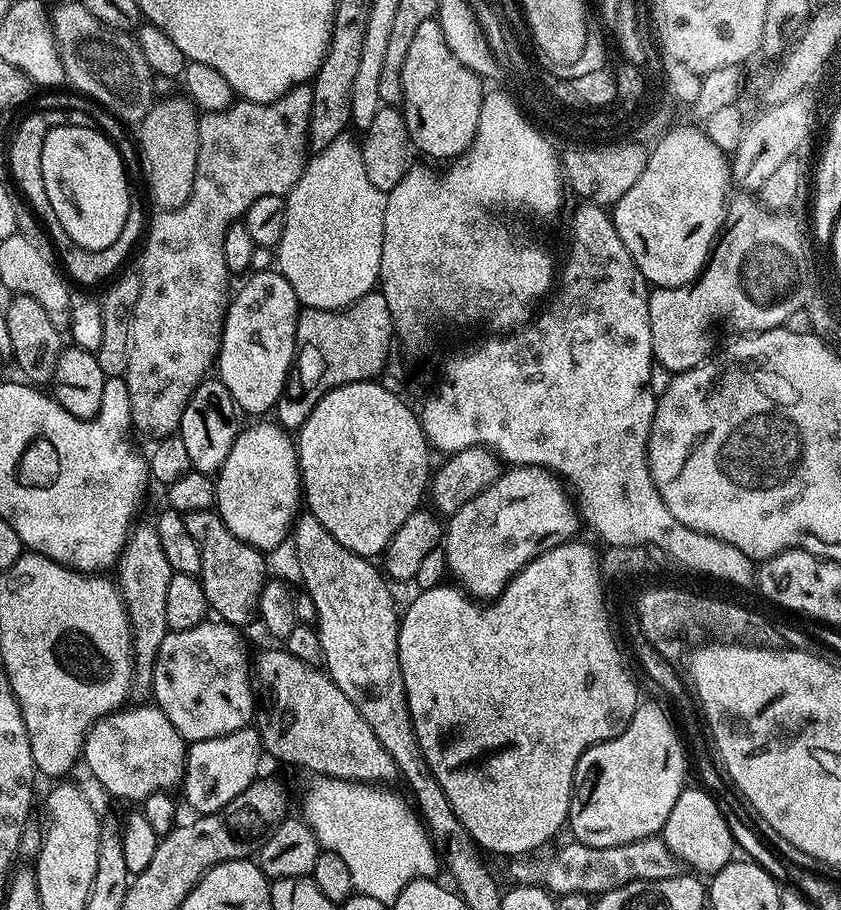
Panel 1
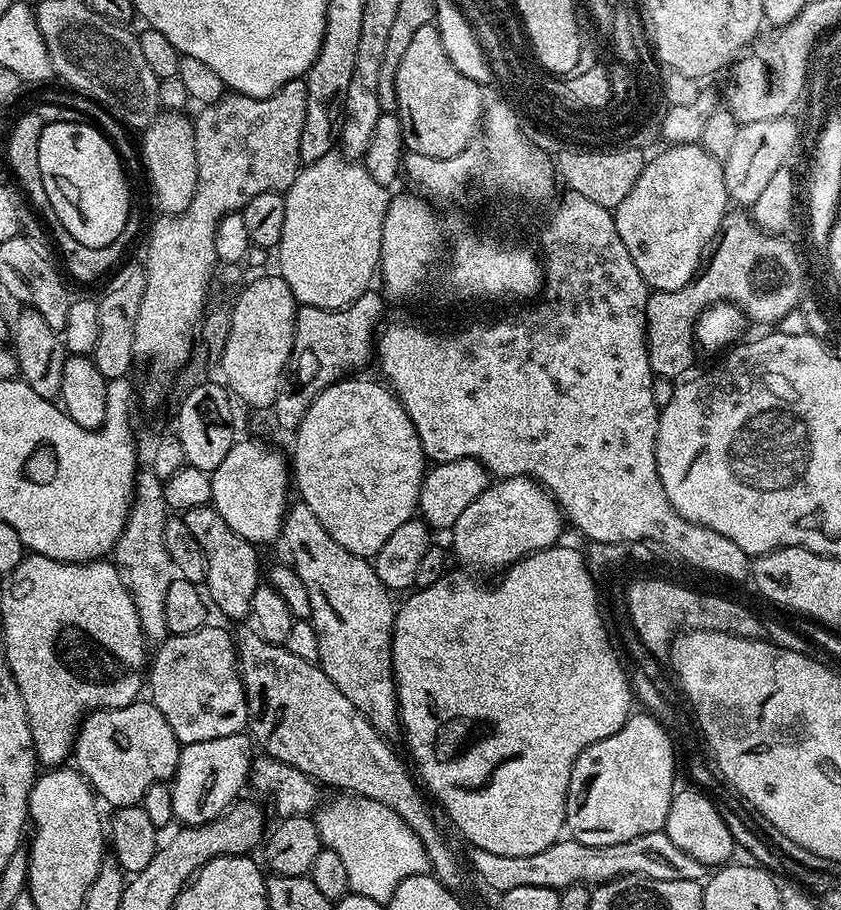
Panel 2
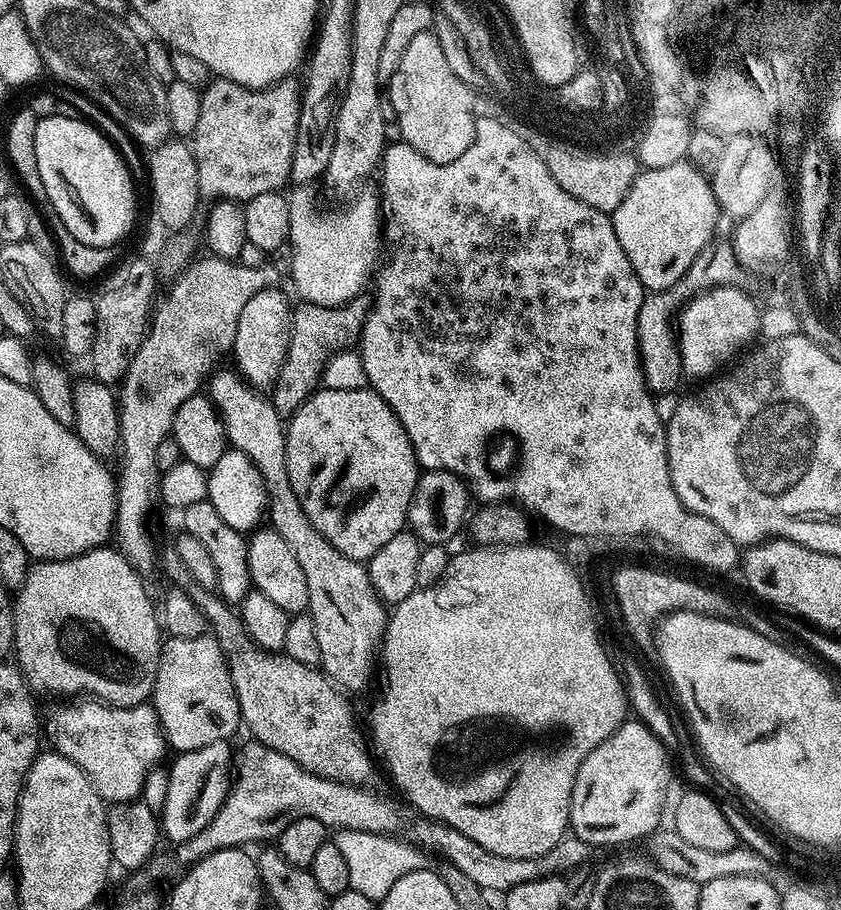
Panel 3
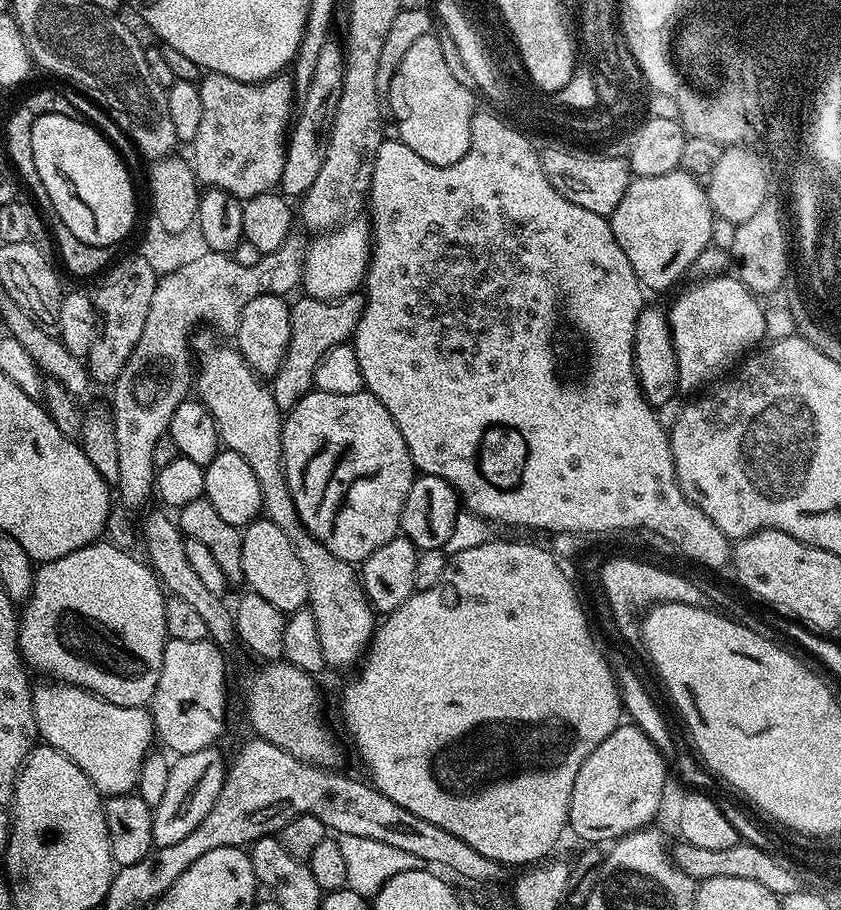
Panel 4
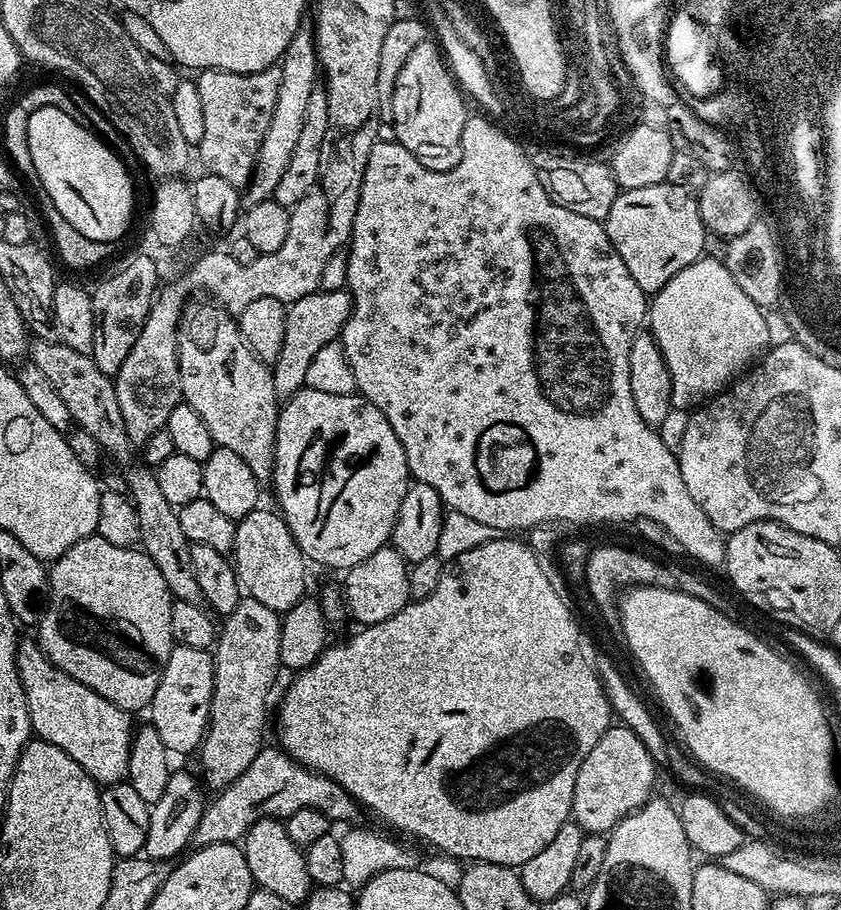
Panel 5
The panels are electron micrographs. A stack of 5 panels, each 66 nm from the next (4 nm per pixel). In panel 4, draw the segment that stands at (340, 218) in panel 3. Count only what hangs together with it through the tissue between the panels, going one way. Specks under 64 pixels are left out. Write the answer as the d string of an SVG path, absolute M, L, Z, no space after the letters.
M349 221L329 234L315 237L316 240L307 245L301 276L305 295L316 300L338 300L361 287L371 256L371 231L369 225L362 222Z

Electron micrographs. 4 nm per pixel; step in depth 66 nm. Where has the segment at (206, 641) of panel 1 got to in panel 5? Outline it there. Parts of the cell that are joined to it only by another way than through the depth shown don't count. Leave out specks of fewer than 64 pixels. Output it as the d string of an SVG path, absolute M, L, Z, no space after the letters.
M181 644L173 647L150 705L151 727L158 730L158 738L162 738L169 753L195 753L204 743L208 722L212 719L212 691L215 677L216 665L213 653L209 649Z

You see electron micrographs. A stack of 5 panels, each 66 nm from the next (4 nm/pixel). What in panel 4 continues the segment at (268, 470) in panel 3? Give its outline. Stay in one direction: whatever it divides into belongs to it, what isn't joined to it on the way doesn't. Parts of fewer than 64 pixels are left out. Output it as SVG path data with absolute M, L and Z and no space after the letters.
M197 335L194 340L194 348L198 353L198 371L194 376L195 395L206 406L206 410L210 410L216 429L220 432L221 445L227 451L241 456L246 466L254 470L254 478L258 478L260 487L263 515L270 522L274 522L282 530L282 534L286 534L286 538L292 540L298 558L302 558L302 566L306 570L308 579L308 604L314 614L314 620L318 622L318 642L322 642L325 665L329 669L348 668L352 663L355 665L363 657L368 645L372 643L372 634L378 627L378 616L372 605L368 603L368 595L360 585L357 569L342 558L330 554L330 550L326 550L326 546L322 546L322 542L314 539L300 523L294 506L294 498L290 494L284 473L284 459L282 458L284 422L280 407L276 405L272 397L271 387L256 375L252 367L244 361L242 354L231 343L211 344L206 337L199 336Z

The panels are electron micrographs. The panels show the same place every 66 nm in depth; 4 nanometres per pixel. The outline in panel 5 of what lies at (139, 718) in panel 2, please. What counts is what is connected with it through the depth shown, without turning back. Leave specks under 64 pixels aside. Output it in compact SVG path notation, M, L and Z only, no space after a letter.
M21 639L15 654L33 733L70 754L70 758L74 758L74 762L78 762L78 766L82 766L82 770L86 770L97 785L121 783L128 774L134 737L133 717L117 704L99 696L93 688L58 670L48 661L35 639Z

